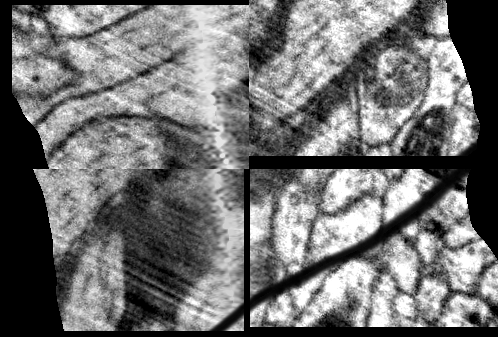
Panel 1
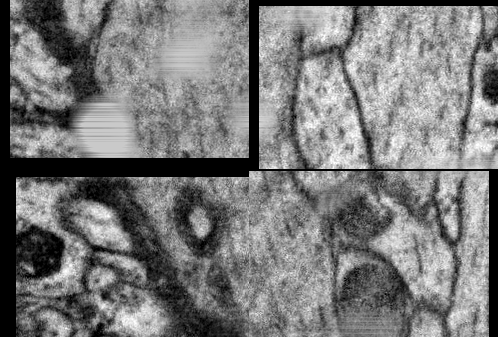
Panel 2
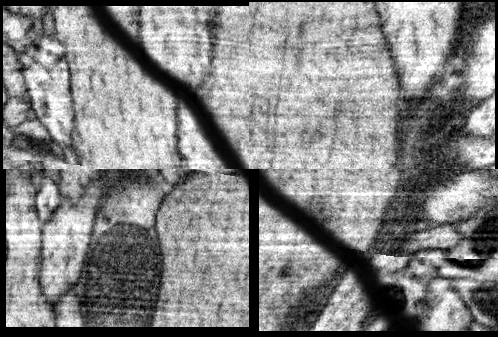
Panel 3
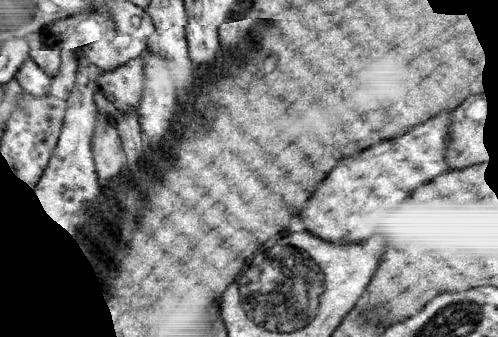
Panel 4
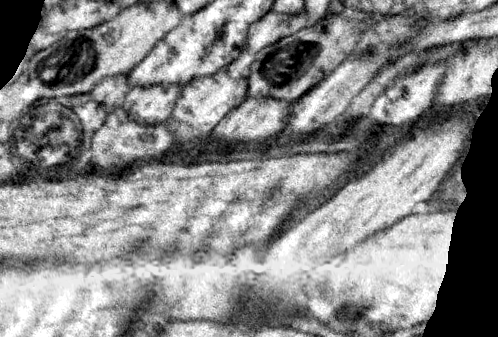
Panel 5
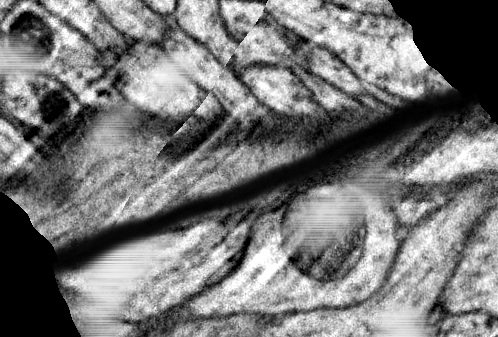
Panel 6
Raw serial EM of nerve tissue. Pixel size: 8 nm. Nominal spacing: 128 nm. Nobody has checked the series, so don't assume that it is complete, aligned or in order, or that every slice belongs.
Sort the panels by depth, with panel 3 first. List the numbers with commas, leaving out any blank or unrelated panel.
3, 2, 4, 6, 1, 5

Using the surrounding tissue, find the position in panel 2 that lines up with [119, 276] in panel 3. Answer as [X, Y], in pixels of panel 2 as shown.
[374, 312]

